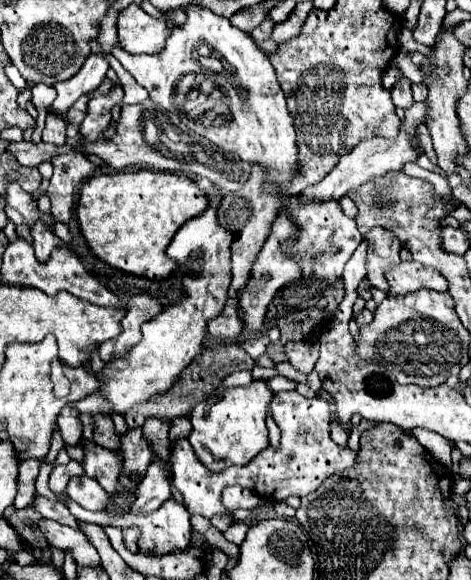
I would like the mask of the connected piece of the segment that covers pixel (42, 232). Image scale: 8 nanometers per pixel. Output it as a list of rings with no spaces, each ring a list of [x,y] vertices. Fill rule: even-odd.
[[[35,223],[35,227],[31,227],[31,235],[33,235],[33,249],[35,249],[35,257],[43,263],[49,259],[51,251],[59,245],[63,245],[63,241],[59,237],[55,237],[55,233],[51,233],[43,223]]]

